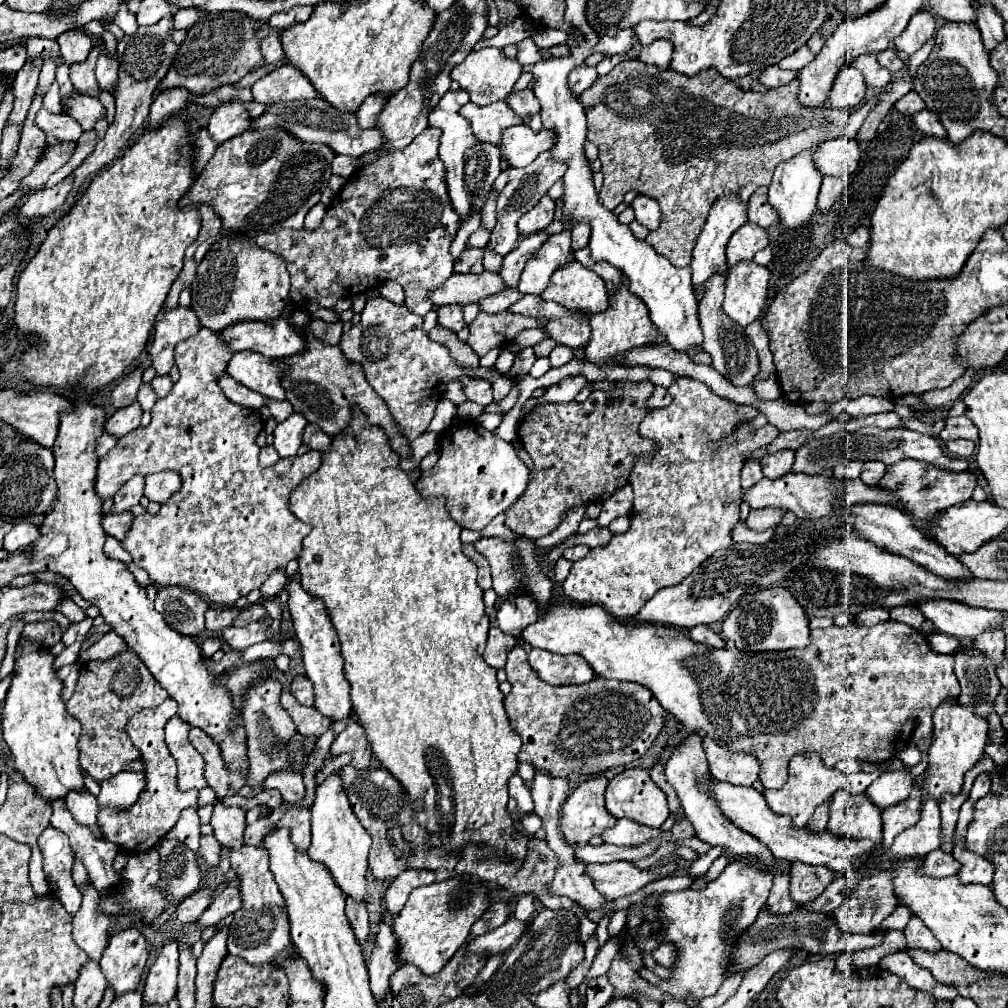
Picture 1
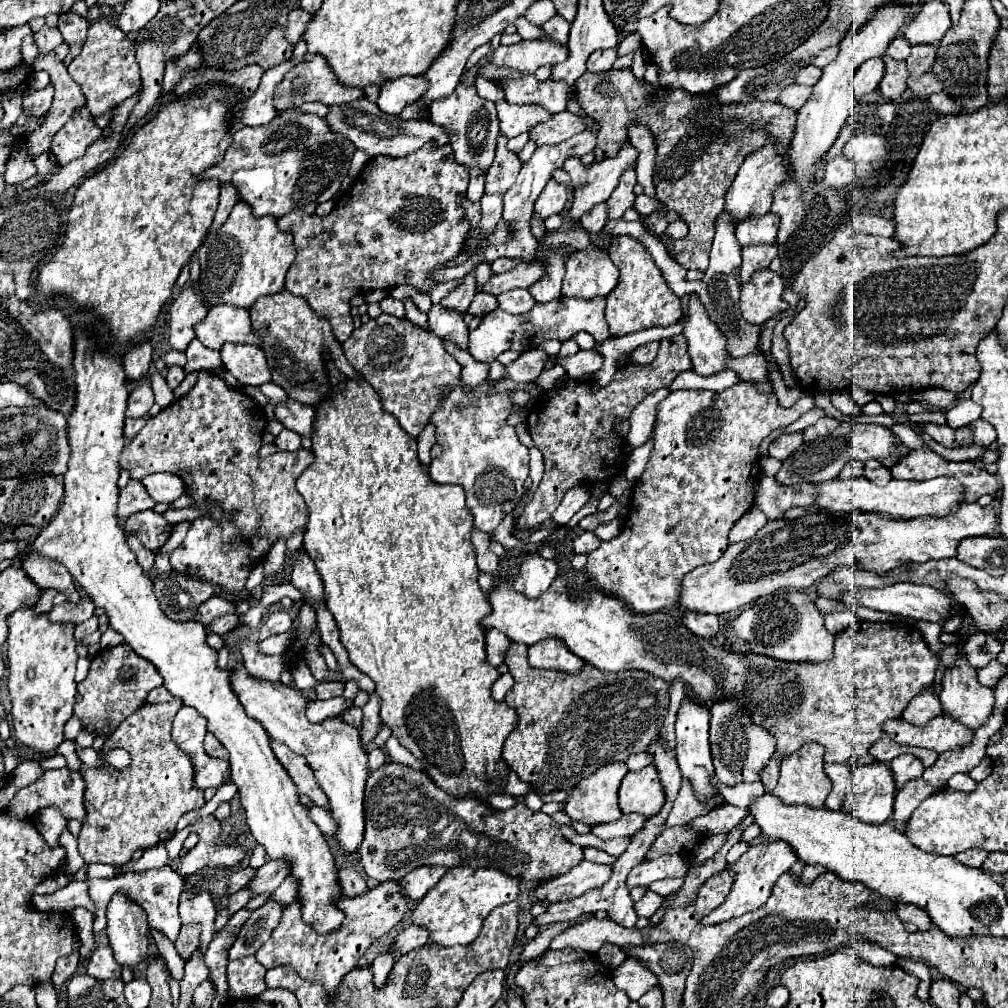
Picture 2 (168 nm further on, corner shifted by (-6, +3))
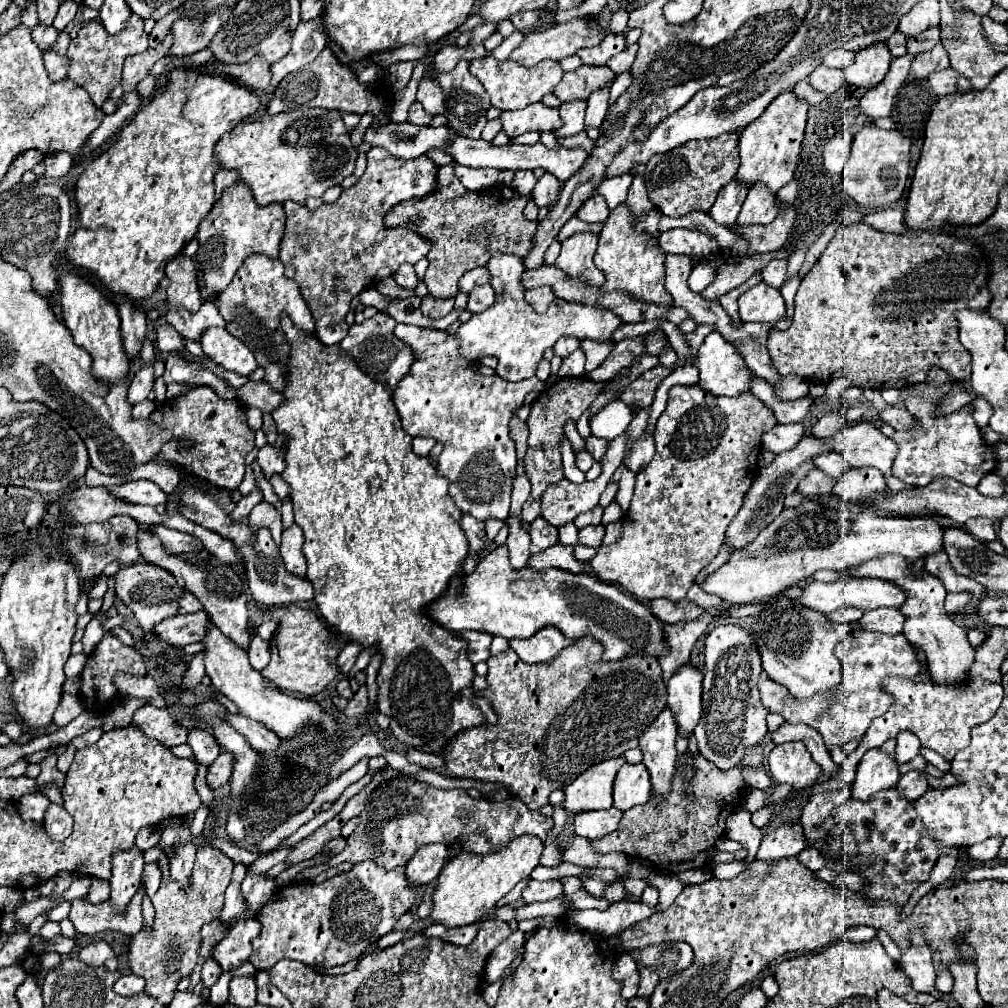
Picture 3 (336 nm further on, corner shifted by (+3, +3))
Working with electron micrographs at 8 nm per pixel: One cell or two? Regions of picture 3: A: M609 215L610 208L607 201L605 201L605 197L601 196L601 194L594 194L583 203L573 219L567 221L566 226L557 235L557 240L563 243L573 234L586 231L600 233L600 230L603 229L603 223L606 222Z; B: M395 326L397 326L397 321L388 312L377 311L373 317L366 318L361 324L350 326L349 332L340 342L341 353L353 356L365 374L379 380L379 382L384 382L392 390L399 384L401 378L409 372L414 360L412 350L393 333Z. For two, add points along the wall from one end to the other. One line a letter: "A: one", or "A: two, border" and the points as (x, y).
A: two, border (575, 215), (584, 221), (602, 223)
B: one

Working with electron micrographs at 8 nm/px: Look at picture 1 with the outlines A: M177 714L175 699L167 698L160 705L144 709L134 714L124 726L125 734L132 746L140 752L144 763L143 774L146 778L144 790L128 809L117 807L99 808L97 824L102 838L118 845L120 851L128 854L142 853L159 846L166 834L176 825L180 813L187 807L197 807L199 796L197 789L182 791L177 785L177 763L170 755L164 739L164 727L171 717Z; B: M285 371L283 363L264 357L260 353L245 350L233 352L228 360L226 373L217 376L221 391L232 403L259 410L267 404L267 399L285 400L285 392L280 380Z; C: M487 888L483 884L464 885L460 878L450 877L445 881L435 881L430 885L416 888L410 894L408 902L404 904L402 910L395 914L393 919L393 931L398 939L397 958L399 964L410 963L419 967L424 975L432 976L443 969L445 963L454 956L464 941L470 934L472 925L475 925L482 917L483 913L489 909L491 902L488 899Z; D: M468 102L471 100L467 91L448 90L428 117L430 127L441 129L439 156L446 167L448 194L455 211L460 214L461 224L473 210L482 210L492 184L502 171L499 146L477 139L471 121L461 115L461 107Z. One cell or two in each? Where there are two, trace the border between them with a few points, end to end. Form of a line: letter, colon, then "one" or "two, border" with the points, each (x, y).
A: one
B: two, border (225, 373), (246, 386), (267, 398)
C: one
D: one

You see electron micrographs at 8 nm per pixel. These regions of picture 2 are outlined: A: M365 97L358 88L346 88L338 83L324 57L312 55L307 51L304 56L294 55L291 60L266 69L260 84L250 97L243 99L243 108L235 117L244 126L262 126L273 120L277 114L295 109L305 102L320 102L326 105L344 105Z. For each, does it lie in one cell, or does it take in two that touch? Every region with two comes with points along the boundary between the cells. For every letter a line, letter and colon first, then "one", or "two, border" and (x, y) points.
A: two, border (313, 57), (296, 63), (277, 83), (272, 95), (272, 105), (279, 112)

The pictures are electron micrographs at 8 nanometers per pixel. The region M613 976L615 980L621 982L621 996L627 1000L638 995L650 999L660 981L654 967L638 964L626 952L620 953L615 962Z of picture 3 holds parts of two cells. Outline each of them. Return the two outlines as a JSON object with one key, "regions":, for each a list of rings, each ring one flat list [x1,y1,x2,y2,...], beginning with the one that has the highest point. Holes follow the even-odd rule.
{"regions":[[[624,952,620,953,613,968,615,980,621,982,622,985,621,996,627,1000,638,996,640,976,637,965,638,963,632,960,631,955]],[[637,965,637,971,640,976,638,995,650,999,660,981,657,971,654,967]]]}

